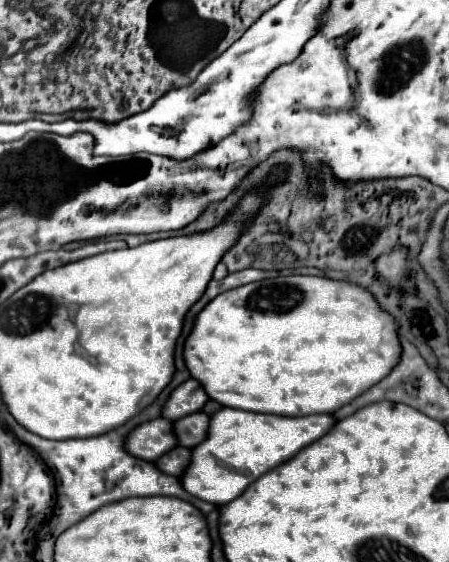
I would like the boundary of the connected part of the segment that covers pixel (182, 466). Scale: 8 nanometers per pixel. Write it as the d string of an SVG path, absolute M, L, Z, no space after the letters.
M177 447L173 449L173 453L161 457L161 461L157 461L157 465L161 465L163 473L173 473L175 477L181 477L183 471L189 467L191 463L191 449L187 447Z

